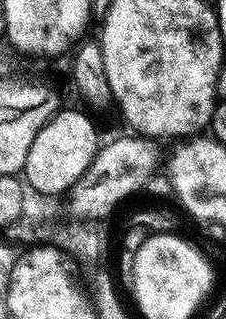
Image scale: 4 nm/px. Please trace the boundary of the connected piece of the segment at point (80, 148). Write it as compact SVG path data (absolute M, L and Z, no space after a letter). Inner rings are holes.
M62 109L43 129L39 129L39 137L31 141L31 149L27 153L27 161L23 172L23 179L30 188L33 187L41 195L61 195L64 196L71 188L77 184L79 177L87 173L93 158L97 156L99 140L97 140L97 127L81 111L68 111Z

